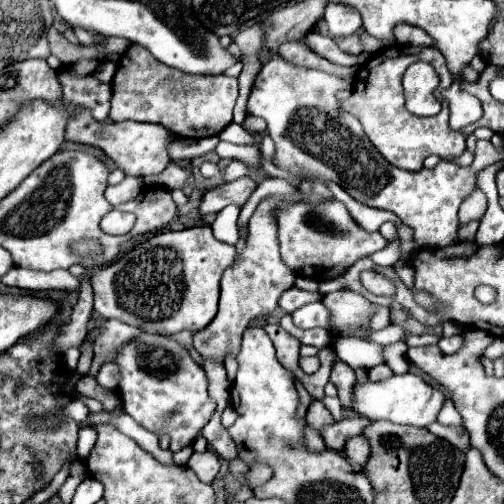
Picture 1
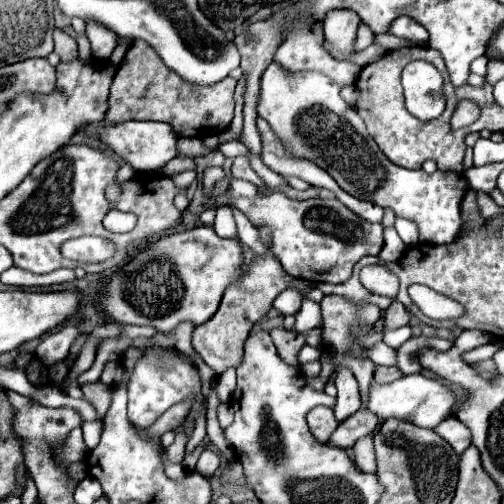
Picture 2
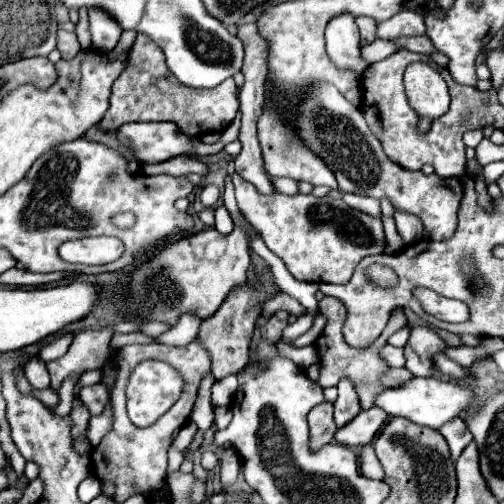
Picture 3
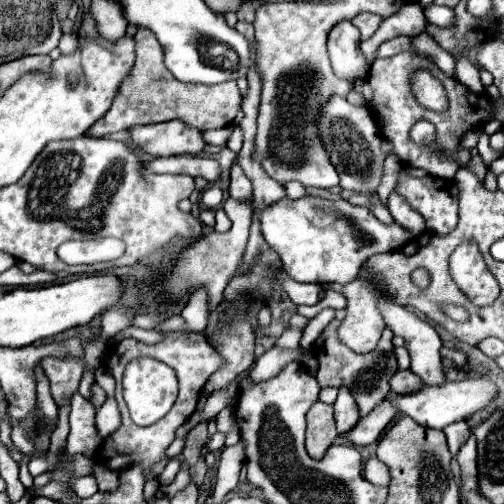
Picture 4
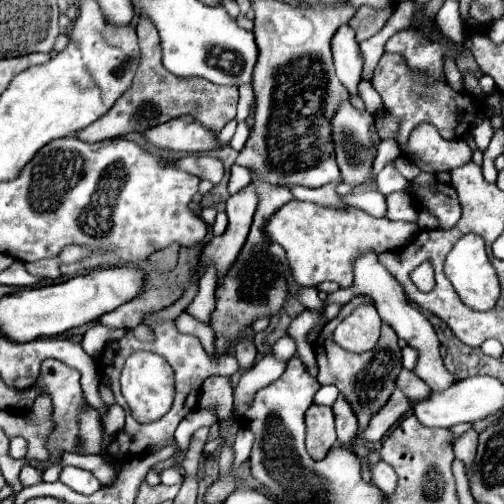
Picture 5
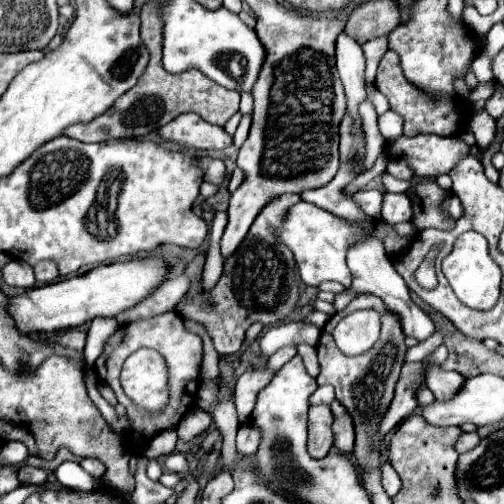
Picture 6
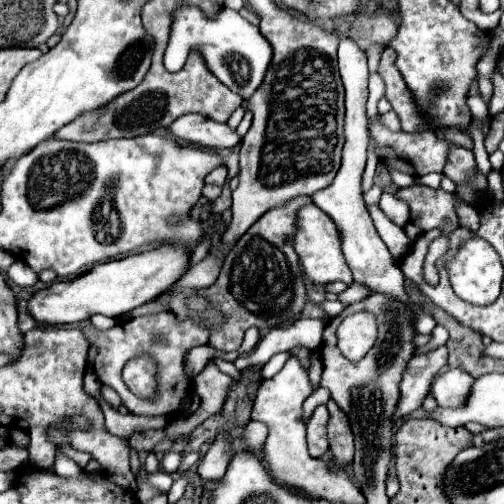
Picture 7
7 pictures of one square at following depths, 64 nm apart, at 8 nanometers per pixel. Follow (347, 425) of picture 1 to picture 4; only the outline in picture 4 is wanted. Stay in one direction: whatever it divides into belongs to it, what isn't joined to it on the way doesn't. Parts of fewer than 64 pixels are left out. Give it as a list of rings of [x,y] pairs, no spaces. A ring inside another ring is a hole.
[[[384,402],[378,408],[374,408],[368,416],[360,418],[360,422],[344,438],[350,440],[354,446],[372,444],[380,438],[380,434],[396,418],[396,414],[398,414],[396,408],[392,408],[392,404],[388,404],[388,402]]]

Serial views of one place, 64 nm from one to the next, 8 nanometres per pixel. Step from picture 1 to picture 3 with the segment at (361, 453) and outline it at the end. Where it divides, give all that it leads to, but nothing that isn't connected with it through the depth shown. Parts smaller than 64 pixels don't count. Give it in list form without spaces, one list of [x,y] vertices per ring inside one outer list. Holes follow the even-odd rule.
[[[366,444],[362,448],[362,454],[360,454],[360,468],[362,468],[362,474],[372,478],[372,480],[382,480],[384,478],[384,470],[382,470],[382,464],[378,462],[376,454],[374,454],[374,446],[372,444]]]

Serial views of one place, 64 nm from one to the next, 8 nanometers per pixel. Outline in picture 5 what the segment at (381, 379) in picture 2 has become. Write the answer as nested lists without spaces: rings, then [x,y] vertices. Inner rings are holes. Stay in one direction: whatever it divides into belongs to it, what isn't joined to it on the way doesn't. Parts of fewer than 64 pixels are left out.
[[[402,370],[400,372],[400,376],[396,380],[396,386],[402,388],[408,394],[408,398],[414,400],[414,402],[426,400],[432,394],[432,390],[414,372],[408,372],[408,370]]]

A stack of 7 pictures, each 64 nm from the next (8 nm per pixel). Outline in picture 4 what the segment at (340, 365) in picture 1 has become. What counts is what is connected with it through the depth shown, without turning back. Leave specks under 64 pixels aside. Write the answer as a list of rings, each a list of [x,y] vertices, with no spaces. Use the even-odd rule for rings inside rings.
[[[346,386],[340,388],[338,400],[334,402],[334,420],[336,420],[336,428],[338,428],[340,436],[350,432],[360,420],[356,402],[352,400],[352,394],[350,394],[350,390]]]

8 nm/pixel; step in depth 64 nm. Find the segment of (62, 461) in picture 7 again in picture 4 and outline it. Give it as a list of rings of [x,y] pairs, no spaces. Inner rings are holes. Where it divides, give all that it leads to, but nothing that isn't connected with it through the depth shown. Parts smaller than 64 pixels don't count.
[[[90,474],[90,476],[76,476],[72,478],[72,490],[80,496],[80,498],[88,498],[92,494],[98,492],[98,484],[96,484],[96,478]]]

